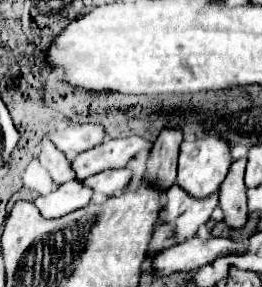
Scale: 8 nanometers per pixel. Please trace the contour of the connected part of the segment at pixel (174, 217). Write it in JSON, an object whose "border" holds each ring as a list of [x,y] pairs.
{"border":[[[174,183],[166,191],[166,203],[162,207],[162,215],[158,215],[158,223],[172,227],[174,239],[182,243],[196,235],[198,227],[210,219],[216,205],[218,193],[206,199],[194,199]]]}

